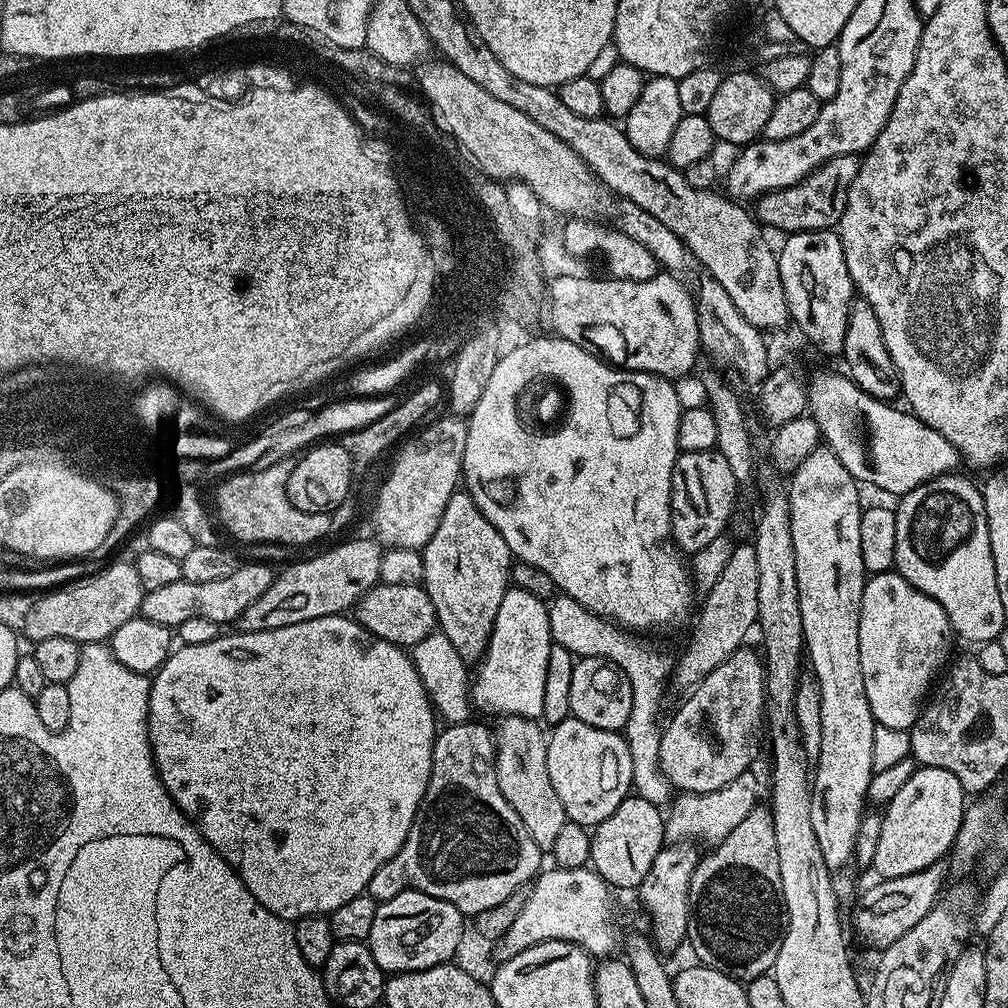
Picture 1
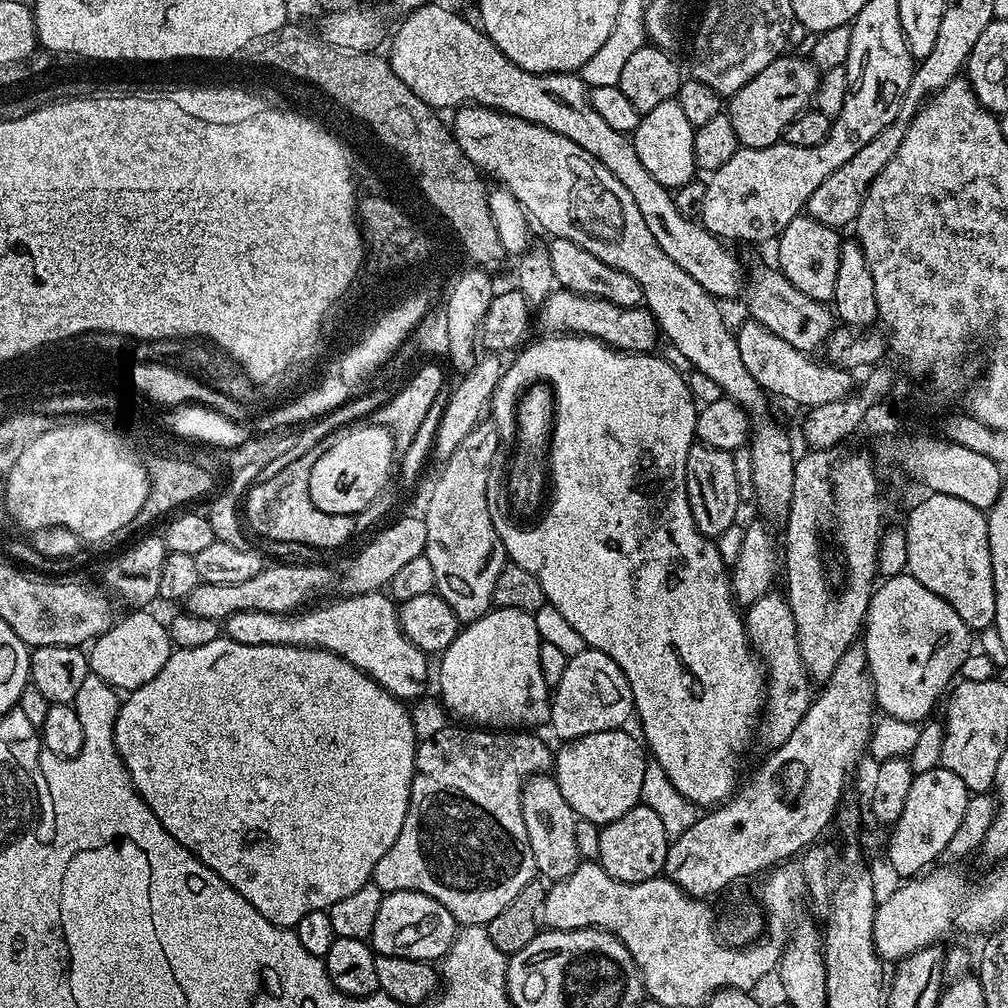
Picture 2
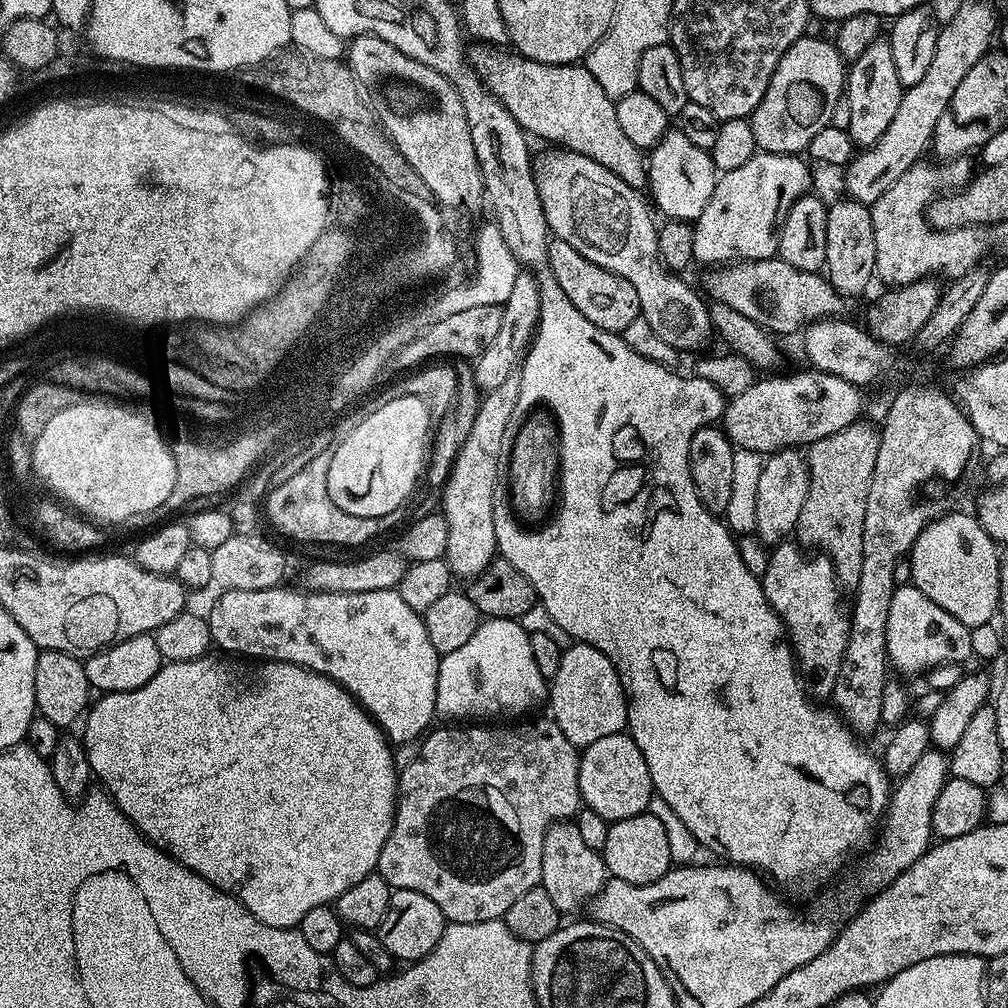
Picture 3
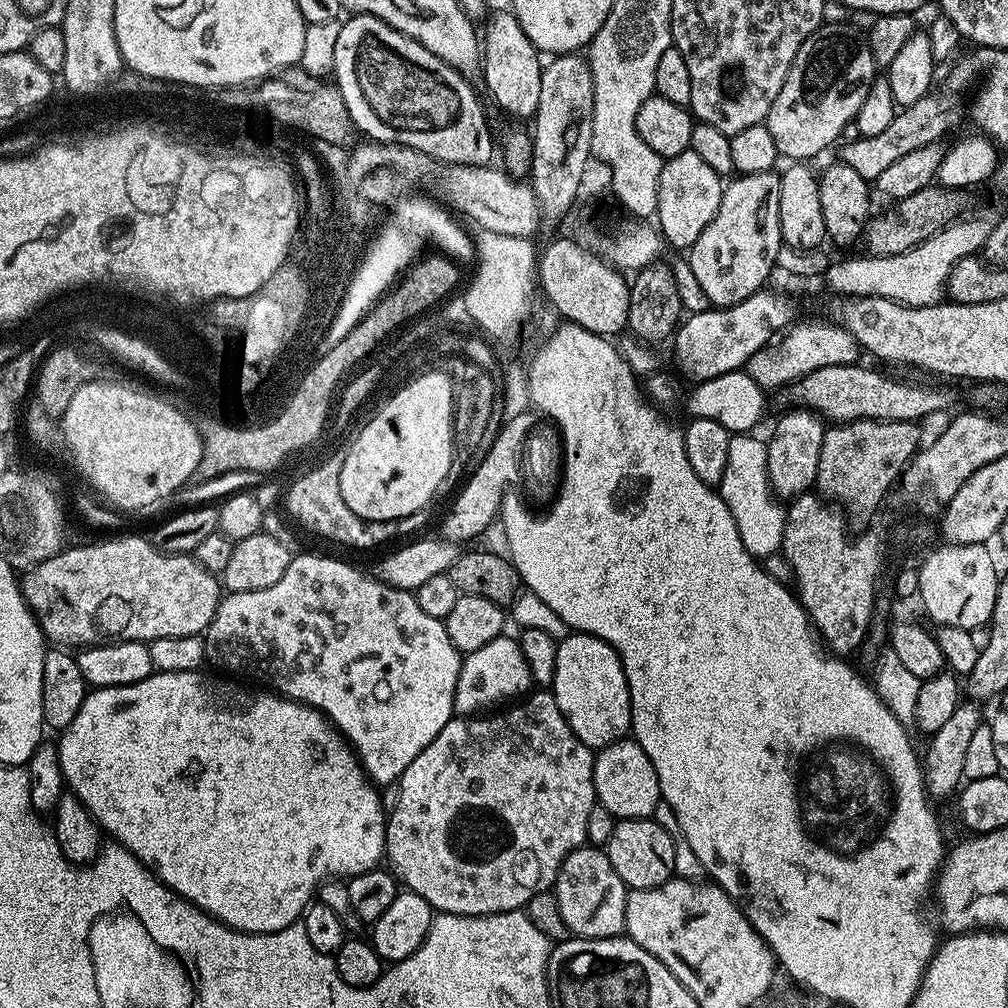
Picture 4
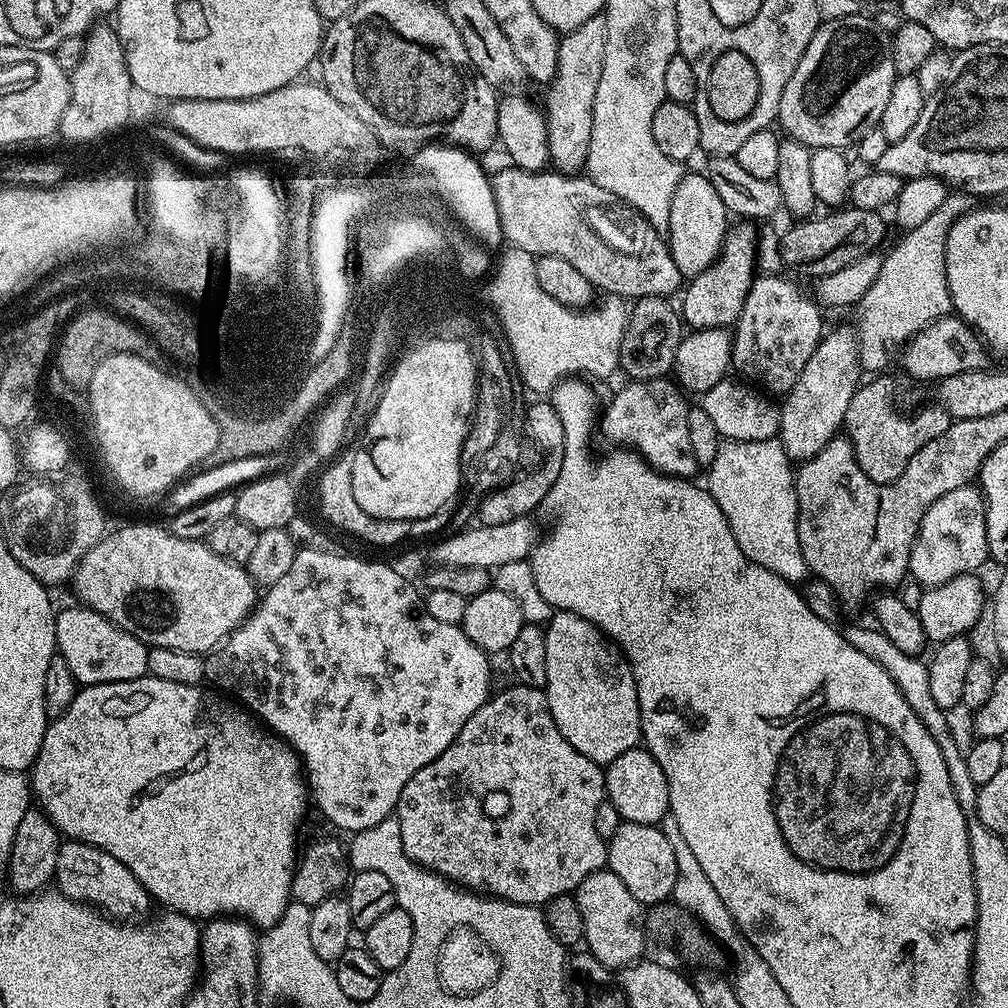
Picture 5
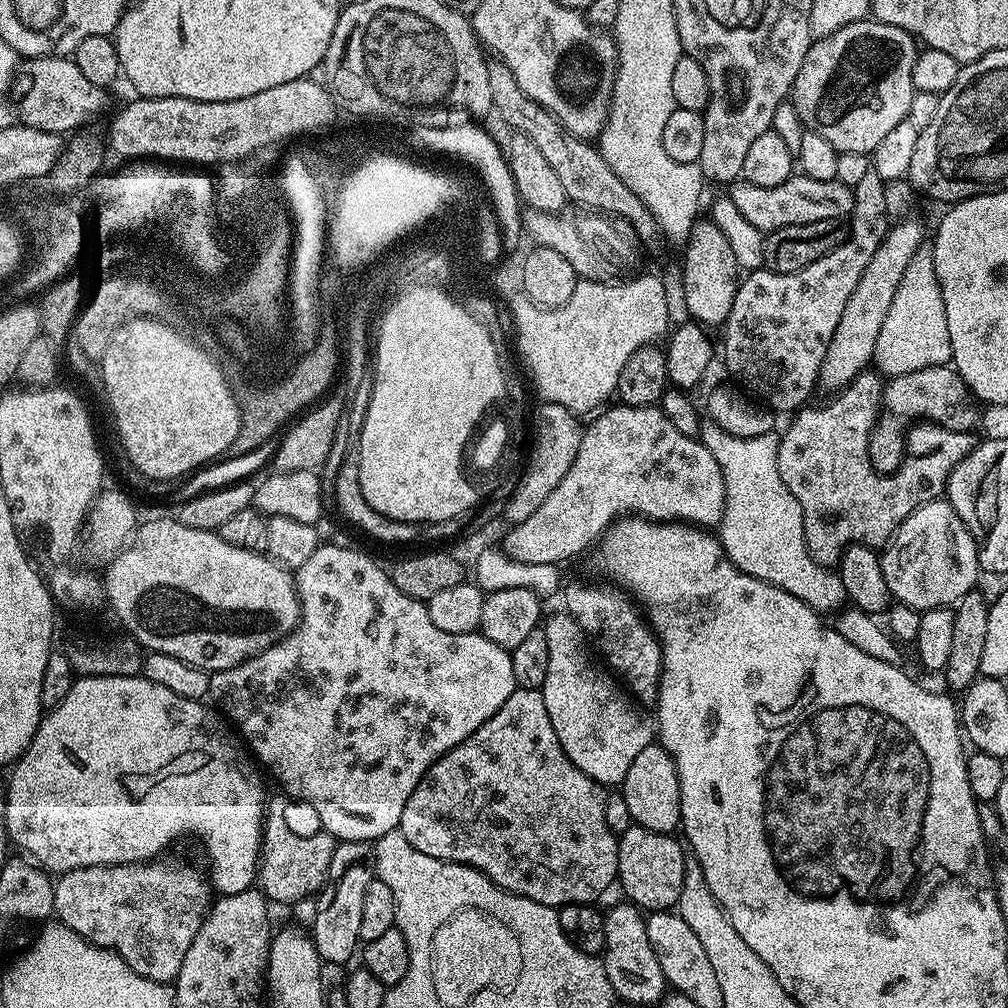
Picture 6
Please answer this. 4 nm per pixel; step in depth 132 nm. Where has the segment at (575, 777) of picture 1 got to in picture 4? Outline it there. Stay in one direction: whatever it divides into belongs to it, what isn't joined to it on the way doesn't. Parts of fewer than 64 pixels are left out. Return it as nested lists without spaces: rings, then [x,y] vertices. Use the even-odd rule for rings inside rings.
[[[635,739],[616,740],[599,749],[594,756],[594,790],[596,799],[617,820],[647,820],[655,817],[656,808],[662,803],[658,774],[646,758],[646,750]]]

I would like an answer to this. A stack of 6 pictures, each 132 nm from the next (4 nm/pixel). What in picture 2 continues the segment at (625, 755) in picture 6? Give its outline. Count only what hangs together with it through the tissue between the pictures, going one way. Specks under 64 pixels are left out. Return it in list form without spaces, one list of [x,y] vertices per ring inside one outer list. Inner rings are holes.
[[[585,647],[584,651],[569,656],[568,665],[561,680],[554,685],[550,696],[552,718],[550,729],[557,741],[577,740],[586,734],[614,732],[625,727],[624,724],[634,716],[632,691],[626,678],[612,659],[598,650]]]

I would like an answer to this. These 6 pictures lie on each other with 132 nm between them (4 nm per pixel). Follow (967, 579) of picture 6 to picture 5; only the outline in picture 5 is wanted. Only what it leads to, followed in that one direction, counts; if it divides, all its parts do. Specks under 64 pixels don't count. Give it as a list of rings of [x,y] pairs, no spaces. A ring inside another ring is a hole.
[[[965,486],[950,490],[950,494],[942,494],[942,498],[938,498],[938,502],[924,512],[920,528],[912,540],[907,575],[924,584],[920,586],[925,589],[937,588],[939,584],[959,576],[975,573],[976,567],[988,559],[984,509],[978,499],[977,489]]]

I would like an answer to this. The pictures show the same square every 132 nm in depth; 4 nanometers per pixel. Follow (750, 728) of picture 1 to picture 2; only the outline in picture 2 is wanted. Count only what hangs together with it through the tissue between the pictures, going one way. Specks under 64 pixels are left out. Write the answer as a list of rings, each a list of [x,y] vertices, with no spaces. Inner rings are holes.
[[[783,591],[762,593],[753,604],[747,605],[743,618],[748,643],[751,644],[753,653],[766,665],[766,699],[762,719],[758,724],[758,740],[760,736],[765,749],[780,748],[786,738],[794,734],[794,729],[798,722],[802,722],[806,710],[810,710],[814,699],[814,684],[808,678],[808,671],[802,666],[794,614]]]

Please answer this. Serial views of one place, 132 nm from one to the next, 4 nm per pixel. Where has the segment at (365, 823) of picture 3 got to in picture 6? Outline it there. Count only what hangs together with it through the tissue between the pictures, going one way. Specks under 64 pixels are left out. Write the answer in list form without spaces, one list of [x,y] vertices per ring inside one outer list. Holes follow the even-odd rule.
[[[140,674],[137,676],[80,676],[70,686],[70,694],[66,694],[66,698],[62,698],[62,702],[58,702],[58,706],[41,719],[30,746],[24,755],[15,761],[12,770],[12,777],[8,780],[8,797],[6,797],[8,839],[15,847],[17,844],[18,847],[25,848],[29,852],[27,855],[49,874],[63,874],[70,870],[89,868],[95,864],[147,862],[167,853],[164,851],[179,836],[197,836],[208,851],[209,869],[207,868],[207,871],[210,873],[210,883],[220,896],[238,894],[242,890],[253,887],[257,879],[260,843],[264,837],[266,815],[261,769],[254,763],[249,749],[237,739],[233,729],[222,719],[221,713],[204,700],[182,698],[182,694],[174,694],[174,690],[166,690],[166,686],[158,686],[158,682],[150,682]]]

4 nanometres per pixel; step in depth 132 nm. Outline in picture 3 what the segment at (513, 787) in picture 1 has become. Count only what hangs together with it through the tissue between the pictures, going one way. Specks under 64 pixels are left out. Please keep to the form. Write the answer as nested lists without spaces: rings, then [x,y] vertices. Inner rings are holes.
[[[557,822],[548,827],[546,842],[542,842],[542,874],[539,887],[550,894],[554,906],[561,914],[576,912],[587,905],[600,893],[610,877],[599,852],[590,850],[586,841],[578,835],[578,826],[574,822]]]

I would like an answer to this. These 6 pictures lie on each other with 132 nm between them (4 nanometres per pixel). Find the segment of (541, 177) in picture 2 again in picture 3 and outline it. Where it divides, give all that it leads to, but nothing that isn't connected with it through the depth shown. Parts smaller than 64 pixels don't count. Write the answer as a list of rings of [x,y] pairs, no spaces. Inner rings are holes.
[[[548,150],[552,152],[544,152],[541,156],[537,155],[532,161],[532,174],[536,179],[536,189],[540,195],[542,202],[542,210],[544,217],[548,223],[548,231],[553,237],[562,242],[570,242],[570,246],[574,246],[574,250],[578,250],[578,254],[582,254],[582,258],[586,258],[590,262],[594,262],[594,266],[602,266],[602,270],[610,270],[610,274],[618,274],[618,278],[626,278],[626,282],[630,282],[630,286],[634,286],[634,290],[638,290],[638,302],[640,303],[640,314],[643,323],[648,323],[648,328],[661,340],[664,344],[669,344],[672,348],[696,348],[709,335],[713,335],[714,329],[712,327],[712,319],[708,313],[708,304],[700,298],[701,293],[691,288],[683,279],[683,275],[669,272],[664,267],[660,260],[660,251],[658,250],[658,238],[656,233],[658,231],[657,221],[652,221],[653,209],[640,197],[641,193],[635,188],[626,186],[626,182],[622,182],[622,178],[618,178],[610,170],[606,170],[606,166],[598,166],[598,162],[594,162],[590,158],[586,158],[577,152],[569,152],[567,150]]]

